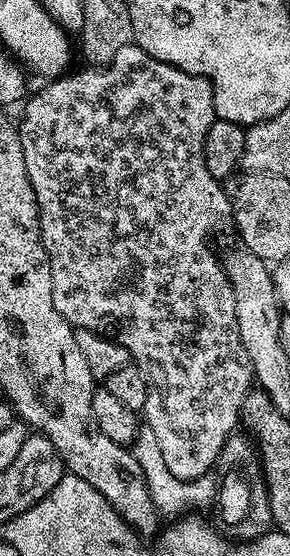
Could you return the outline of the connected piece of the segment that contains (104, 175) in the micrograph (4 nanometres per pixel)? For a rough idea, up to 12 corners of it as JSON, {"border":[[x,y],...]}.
{"border":[[145,49],[22,104],[53,305],[116,299],[169,473],[253,390],[207,234],[208,79]]}

